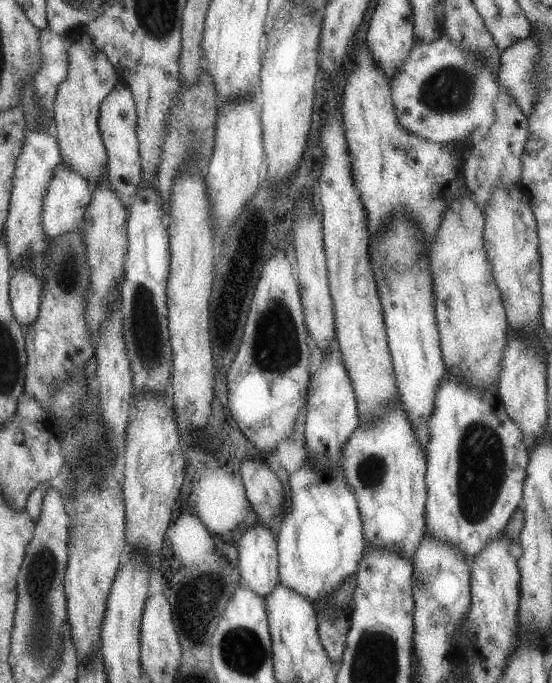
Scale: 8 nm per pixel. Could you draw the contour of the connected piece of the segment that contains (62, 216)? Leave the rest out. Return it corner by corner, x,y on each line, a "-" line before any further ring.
62,162
58,163
53,172
43,197
41,213
42,229
47,238
51,240
60,234
79,230
83,213
91,196
91,186
88,182
74,170
67,168

